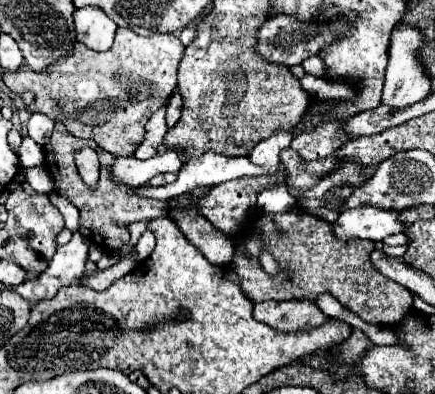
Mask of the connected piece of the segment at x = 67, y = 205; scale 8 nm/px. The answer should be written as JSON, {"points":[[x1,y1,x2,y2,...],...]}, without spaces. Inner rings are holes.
{"points":[[53,191,53,193,49,195,49,199,51,199,51,203,61,211,61,215,63,215,63,219,65,219,65,229,77,231,77,229,79,229,79,209,77,209,71,201,67,201,65,197,61,197,57,191]]}

